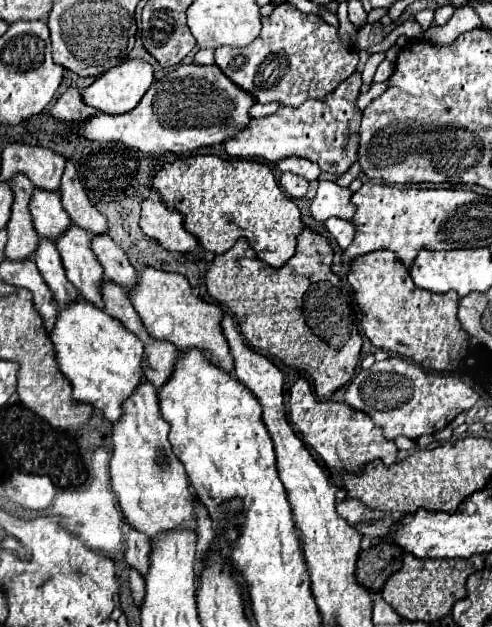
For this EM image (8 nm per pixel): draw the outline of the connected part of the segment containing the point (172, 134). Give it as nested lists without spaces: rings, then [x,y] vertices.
[[[178,65],[178,69],[154,81],[144,99],[128,115],[98,113],[82,123],[78,131],[90,141],[118,141],[146,155],[162,155],[168,151],[184,155],[198,147],[222,143],[228,135],[246,127],[250,121],[248,109],[252,105],[252,99],[224,77],[216,65]]]

